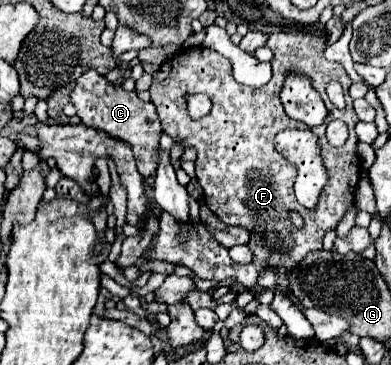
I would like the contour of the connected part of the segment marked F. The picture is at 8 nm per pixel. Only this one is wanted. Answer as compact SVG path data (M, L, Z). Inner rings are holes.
M304 31L279 32L269 36L266 46L274 52L274 57L271 62L272 80L264 88L250 88L250 86L238 84L234 80L234 76L232 76L232 64L230 64L230 60L226 56L222 56L216 50L210 50L206 46L194 46L194 48L182 50L172 60L168 60L168 62L164 62L160 66L160 70L154 74L154 82L150 86L150 102L156 106L162 130L166 134L170 134L174 140L182 140L184 146L194 146L196 148L196 152L198 152L198 158L194 162L196 164L196 178L198 178L198 182L202 186L206 204L212 210L212 214L216 218L220 218L222 222L226 222L226 224L248 226L248 228L254 230L254 236L248 242L248 246L254 252L254 264L256 266L262 266L262 262L266 262L266 258L270 258L270 262L274 262L274 266L278 266L278 270L290 270L290 268L298 266L298 262L302 262L302 258L310 250L322 250L322 236L328 230L338 226L338 222L342 220L344 212L354 202L354 190L356 190L358 176L360 176L360 158L358 158L358 152L356 152L358 138L356 138L356 132L354 132L354 126L358 124L358 116L354 114L352 98L350 98L349 94L350 82L352 82L350 76L348 76L342 64L338 64L338 62L330 62L328 64L328 60L324 58L324 48L326 48L326 38L324 36L316 36L316 34ZM288 70L298 70L298 72L306 74L308 78L312 78L314 88L322 94L322 100L324 100L324 104L328 108L326 120L318 128L312 128L320 136L322 158L326 162L326 168L330 170L330 182L328 182L326 190L322 192L318 210L306 210L304 206L298 204L298 200L294 198L294 192L292 192L292 184L294 184L294 176L296 176L294 164L290 164L284 156L280 156L276 152L276 148L274 148L274 136L280 130L286 130L286 128L304 128L306 130L306 124L296 122L296 120L286 116L286 112L282 110L280 98L278 98L278 94L282 90L282 78L286 76ZM330 80L338 80L344 87L346 101L344 110L338 110L336 106L332 106L332 102L328 100L328 96L324 92L324 88L326 88L326 84ZM198 92L206 94L212 100L212 110L204 118L192 120L188 116L188 112L186 112L186 98L190 94L198 94ZM334 118L342 118L348 124L348 140L340 148L330 146L328 140L326 140L326 126ZM290 208L298 210L300 216L304 218L302 230L296 230L290 224L290 220L288 220L288 210Z

